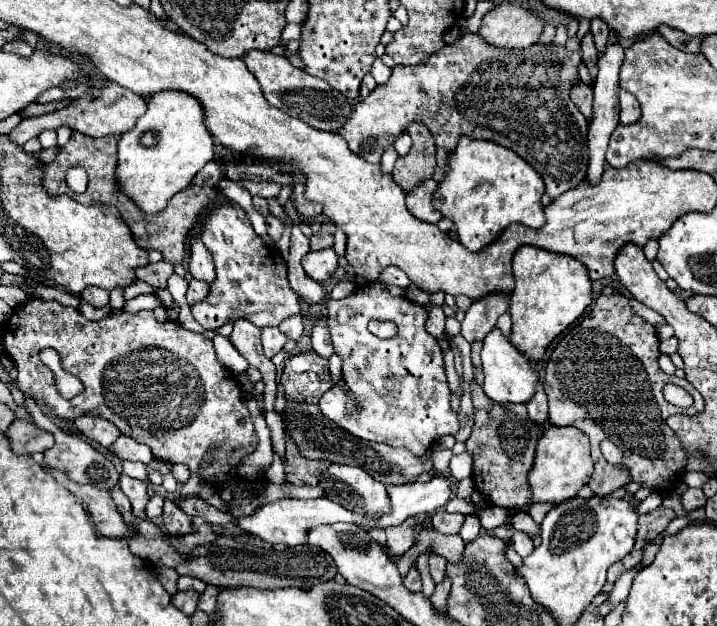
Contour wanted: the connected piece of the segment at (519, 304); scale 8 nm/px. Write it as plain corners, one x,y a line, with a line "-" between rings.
522,245
516,251
512,271
516,285
508,309
512,315
510,343
526,357
540,361
552,339
574,323
592,303
592,281
588,279
588,269
578,259
532,245

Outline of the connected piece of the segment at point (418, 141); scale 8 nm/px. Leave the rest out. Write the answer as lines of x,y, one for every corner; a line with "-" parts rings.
410,123
408,135
412,135
412,149
406,157
396,161
392,171
394,181
404,189
406,195
412,193
414,185
432,177
436,159
434,159
434,139
422,123

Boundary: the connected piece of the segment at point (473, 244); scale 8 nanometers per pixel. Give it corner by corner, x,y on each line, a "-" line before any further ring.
462,135
456,149
448,153
444,179
436,185
432,207
452,221
452,231
456,231
458,241
468,251
478,251
492,243
510,223
522,223
532,229
542,227
542,193
544,183
540,175
514,151

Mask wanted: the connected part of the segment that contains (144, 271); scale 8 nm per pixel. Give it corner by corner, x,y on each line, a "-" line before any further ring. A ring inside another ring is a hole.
148,263
144,267
138,267
134,273
140,281
146,281
152,287
166,287
166,281
174,273
174,267
170,263

